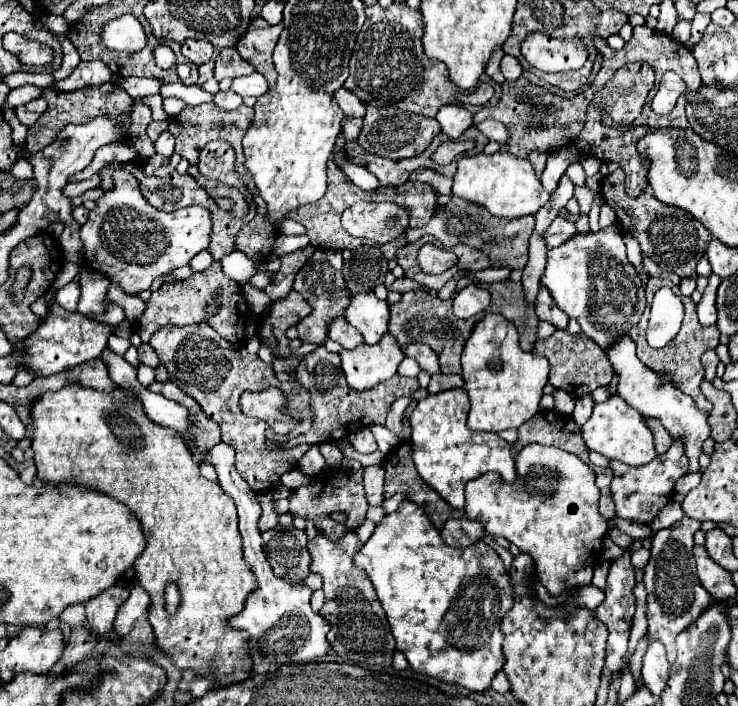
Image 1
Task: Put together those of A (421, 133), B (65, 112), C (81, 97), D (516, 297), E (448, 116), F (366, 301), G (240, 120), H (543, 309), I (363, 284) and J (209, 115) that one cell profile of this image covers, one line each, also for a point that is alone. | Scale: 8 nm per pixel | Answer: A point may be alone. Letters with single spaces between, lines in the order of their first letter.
A
B C
D
E
F
G J
H
I

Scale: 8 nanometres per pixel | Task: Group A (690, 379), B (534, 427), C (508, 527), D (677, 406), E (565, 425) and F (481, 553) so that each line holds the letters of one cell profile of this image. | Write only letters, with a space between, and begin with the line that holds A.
A
B E
C
D
F

